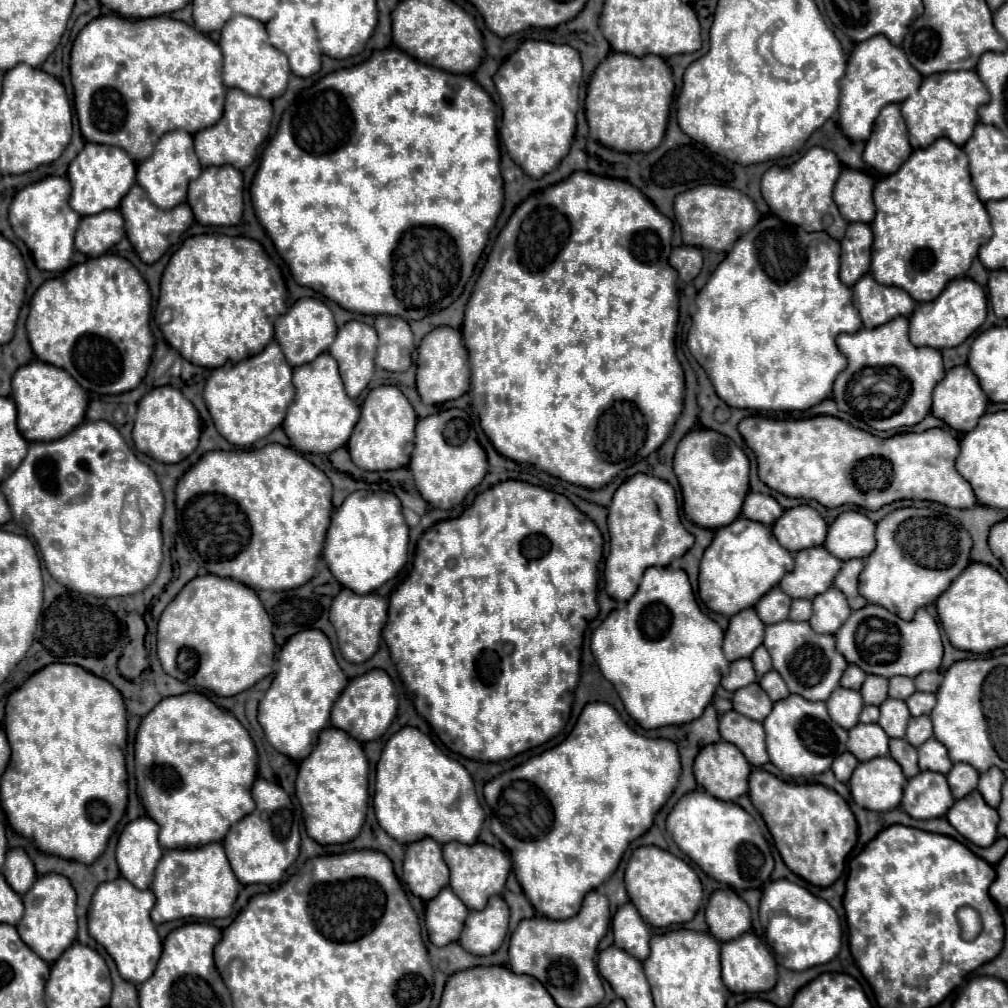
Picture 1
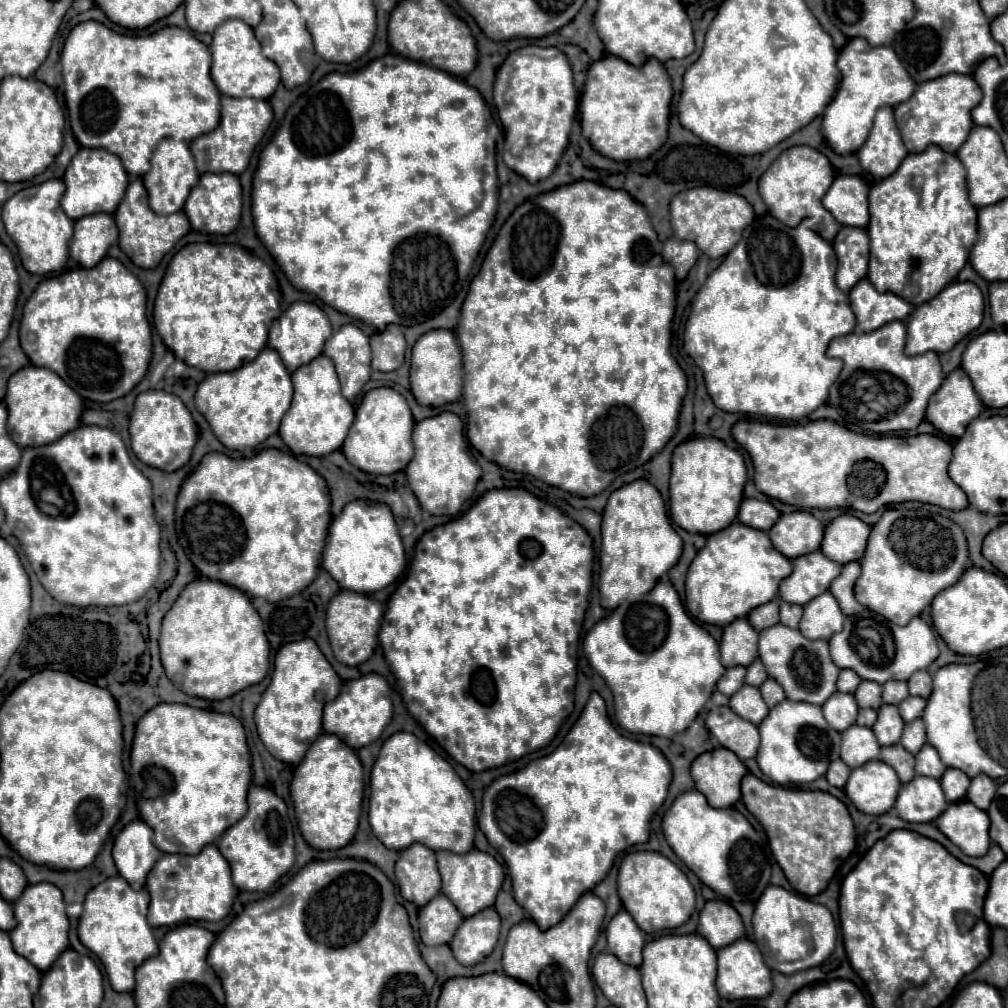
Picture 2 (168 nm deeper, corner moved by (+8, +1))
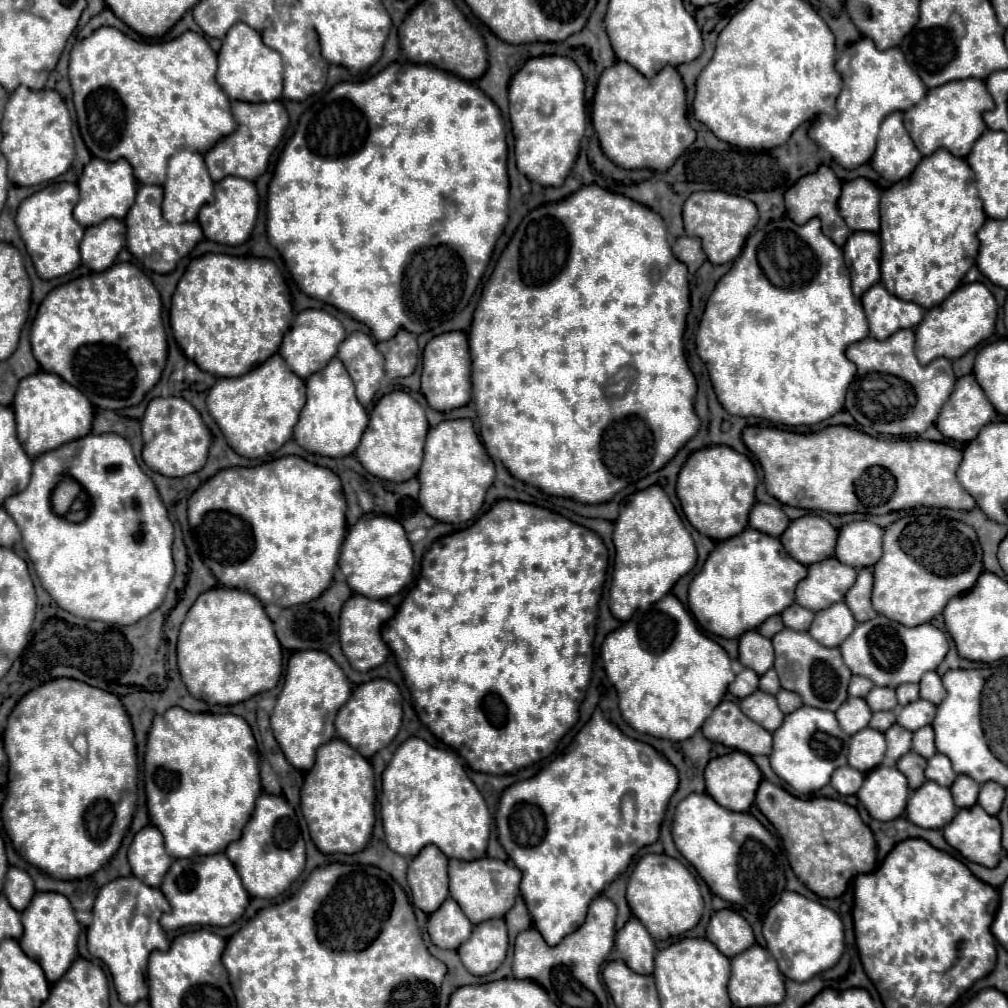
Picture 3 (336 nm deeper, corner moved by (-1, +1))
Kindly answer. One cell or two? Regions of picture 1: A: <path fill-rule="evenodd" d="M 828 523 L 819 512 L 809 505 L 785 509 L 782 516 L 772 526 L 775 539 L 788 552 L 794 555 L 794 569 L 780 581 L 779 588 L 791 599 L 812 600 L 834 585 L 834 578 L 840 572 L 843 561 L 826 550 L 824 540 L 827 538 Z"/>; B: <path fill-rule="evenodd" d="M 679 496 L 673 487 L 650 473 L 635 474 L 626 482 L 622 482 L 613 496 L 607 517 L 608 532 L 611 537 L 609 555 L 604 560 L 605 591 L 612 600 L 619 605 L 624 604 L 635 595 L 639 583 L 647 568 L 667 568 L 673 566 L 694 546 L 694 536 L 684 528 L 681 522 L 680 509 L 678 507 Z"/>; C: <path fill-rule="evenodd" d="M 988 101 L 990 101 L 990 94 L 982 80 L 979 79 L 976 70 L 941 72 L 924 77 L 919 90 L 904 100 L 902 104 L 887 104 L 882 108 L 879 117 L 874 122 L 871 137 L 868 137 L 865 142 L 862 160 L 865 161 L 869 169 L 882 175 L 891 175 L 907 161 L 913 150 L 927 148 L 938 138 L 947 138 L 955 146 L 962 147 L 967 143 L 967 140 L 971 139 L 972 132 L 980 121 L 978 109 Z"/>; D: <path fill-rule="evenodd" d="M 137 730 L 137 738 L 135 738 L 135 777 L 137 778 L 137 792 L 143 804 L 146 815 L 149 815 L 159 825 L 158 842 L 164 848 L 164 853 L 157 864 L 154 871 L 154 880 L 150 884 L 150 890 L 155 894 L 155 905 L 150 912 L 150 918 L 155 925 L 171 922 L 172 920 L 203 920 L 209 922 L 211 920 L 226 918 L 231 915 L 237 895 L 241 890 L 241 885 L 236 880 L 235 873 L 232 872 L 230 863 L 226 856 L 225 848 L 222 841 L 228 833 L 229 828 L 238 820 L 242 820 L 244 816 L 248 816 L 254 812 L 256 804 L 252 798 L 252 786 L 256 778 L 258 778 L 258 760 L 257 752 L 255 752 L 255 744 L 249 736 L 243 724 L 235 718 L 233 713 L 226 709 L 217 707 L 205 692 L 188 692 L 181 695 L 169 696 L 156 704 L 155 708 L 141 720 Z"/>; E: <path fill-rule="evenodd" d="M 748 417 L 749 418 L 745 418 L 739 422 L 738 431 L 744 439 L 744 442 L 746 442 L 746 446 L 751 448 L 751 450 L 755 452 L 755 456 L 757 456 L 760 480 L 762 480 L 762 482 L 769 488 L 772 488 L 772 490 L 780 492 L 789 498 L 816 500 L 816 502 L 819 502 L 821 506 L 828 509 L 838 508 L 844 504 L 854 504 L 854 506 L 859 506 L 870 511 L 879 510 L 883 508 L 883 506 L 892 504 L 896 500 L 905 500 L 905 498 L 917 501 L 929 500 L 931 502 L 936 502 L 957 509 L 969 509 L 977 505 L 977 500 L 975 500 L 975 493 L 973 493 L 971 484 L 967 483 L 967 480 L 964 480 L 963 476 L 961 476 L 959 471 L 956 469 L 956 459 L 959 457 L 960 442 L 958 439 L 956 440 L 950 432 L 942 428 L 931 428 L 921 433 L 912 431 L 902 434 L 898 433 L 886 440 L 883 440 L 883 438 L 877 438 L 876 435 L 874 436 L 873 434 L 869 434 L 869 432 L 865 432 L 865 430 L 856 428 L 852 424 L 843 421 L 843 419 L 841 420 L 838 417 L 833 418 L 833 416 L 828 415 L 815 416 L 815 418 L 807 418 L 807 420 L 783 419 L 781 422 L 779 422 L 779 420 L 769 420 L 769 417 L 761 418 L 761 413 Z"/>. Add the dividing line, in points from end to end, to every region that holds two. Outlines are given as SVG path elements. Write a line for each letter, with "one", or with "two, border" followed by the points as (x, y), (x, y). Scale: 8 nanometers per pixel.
A: two, border (823, 545), (803, 548), (793, 554)
B: one
C: two, border (900, 104), (899, 109), (907, 128), (908, 141), (913, 149)
D: two, border (221, 843), (210, 841), (196, 847), (164, 849)
E: one

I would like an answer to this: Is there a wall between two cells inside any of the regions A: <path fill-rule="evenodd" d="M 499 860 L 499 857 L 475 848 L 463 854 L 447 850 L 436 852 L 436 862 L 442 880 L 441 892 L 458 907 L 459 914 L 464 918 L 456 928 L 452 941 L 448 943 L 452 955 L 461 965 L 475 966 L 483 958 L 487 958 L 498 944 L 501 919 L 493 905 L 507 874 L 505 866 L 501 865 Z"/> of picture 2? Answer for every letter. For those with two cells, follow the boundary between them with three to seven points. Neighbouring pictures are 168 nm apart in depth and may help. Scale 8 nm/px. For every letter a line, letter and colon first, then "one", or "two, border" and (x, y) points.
A: two, border (492, 906), (486, 906), (464, 918)

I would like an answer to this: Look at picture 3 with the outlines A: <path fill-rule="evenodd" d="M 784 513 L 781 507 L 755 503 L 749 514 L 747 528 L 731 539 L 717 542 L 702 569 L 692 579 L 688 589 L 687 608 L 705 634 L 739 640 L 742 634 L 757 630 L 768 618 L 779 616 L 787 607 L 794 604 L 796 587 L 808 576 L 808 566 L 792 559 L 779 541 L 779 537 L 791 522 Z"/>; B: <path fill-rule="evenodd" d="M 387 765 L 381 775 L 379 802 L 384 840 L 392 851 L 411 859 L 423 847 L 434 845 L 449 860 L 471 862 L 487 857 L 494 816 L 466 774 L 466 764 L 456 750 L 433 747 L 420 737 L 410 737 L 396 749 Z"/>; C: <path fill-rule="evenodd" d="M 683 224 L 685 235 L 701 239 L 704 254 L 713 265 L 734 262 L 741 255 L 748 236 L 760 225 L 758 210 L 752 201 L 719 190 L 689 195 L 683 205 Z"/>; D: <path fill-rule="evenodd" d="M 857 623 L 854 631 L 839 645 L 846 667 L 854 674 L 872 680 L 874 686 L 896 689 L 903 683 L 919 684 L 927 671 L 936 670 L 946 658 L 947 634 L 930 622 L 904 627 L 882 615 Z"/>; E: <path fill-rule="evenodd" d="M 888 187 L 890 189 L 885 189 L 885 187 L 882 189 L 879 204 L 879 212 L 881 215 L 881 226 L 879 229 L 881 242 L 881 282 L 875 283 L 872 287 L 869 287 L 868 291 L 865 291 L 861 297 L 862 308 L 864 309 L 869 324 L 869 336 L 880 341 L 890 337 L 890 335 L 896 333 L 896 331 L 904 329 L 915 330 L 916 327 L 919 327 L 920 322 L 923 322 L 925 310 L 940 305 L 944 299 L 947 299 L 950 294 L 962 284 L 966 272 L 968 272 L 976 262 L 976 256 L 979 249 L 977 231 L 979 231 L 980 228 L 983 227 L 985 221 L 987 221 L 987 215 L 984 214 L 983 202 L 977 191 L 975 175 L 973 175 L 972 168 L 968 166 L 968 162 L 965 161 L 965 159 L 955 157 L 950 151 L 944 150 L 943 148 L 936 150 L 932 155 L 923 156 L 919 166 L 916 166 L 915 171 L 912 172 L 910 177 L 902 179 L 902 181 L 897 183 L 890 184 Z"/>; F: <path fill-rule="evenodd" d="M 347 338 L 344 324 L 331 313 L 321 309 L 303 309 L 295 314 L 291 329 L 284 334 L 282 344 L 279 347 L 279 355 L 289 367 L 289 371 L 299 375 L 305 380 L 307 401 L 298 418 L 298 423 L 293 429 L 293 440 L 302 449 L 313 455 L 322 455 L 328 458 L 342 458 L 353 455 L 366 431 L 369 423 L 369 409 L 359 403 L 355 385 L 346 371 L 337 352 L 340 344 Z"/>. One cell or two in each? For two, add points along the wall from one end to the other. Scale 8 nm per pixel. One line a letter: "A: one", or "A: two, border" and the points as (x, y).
A: two, border (748, 526), (763, 532), (778, 538)
B: one
C: one
D: one
E: two, border (881, 282), (895, 296), (903, 300), (915, 302), (924, 310)
F: two, border (337, 356), (321, 369), (305, 380)

